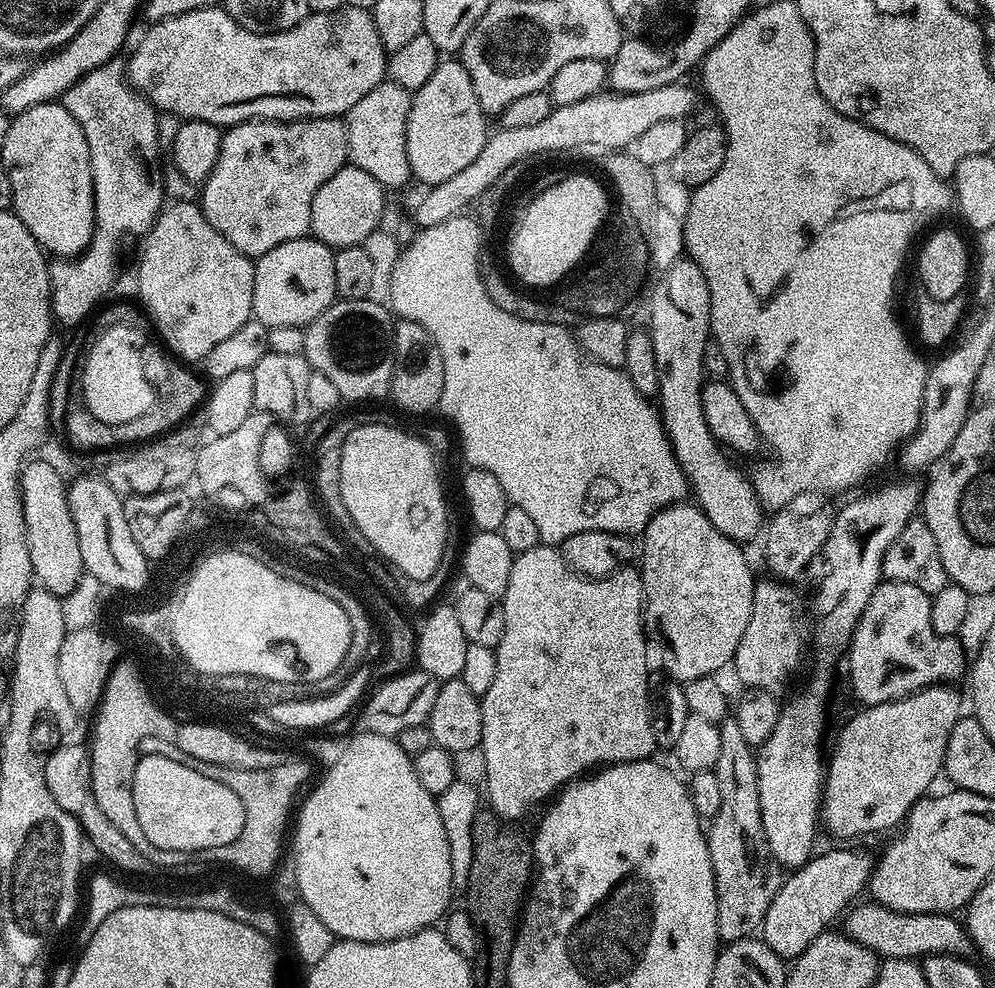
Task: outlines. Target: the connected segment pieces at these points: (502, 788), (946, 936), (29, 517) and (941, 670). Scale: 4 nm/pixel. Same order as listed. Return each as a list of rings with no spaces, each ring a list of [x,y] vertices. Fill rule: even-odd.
[[[542,542],[534,550],[521,552],[513,559],[510,582],[504,591],[502,603],[506,626],[502,634],[502,642],[495,648],[498,658],[498,675],[494,677],[490,690],[486,690],[486,694],[480,701],[482,738],[478,752],[479,755],[484,755],[484,772],[488,775],[486,800],[487,803],[488,800],[492,803],[489,804],[491,811],[497,812],[503,820],[516,822],[527,808],[534,807],[539,800],[547,801],[553,793],[577,779],[585,770],[610,764],[625,764],[631,760],[646,760],[657,751],[657,747],[654,734],[650,730],[650,714],[652,713],[650,691],[648,692],[648,648],[650,652],[650,644],[646,639],[642,615],[644,587],[640,581],[639,571],[635,567],[621,568],[620,571],[604,576],[600,580],[585,578],[568,567],[568,563],[560,557],[555,547]]]
[[[875,902],[857,903],[847,913],[843,921],[843,931],[854,942],[866,946],[877,956],[890,960],[916,960],[945,952],[947,956],[971,957],[974,945],[968,937],[968,929],[963,923],[956,921],[952,914],[906,914],[895,912]]]
[[[29,459],[20,475],[22,510],[26,514],[26,538],[30,542],[30,566],[35,583],[55,596],[65,598],[85,573],[82,550],[78,550],[78,530],[70,518],[68,484],[48,460]]]
[[[884,580],[874,590],[858,626],[852,632],[852,642],[846,649],[846,660],[848,656],[848,676],[852,679],[852,692],[861,701],[861,705],[885,704],[888,700],[900,700],[903,696],[909,696],[912,692],[920,692],[924,688],[931,688],[933,684],[951,685],[952,680],[956,680],[960,675],[965,675],[966,669],[970,664],[970,656],[964,653],[964,648],[959,644],[956,636],[939,636],[930,622],[930,606],[932,605],[932,596],[927,592],[918,590],[918,586],[910,586],[910,582],[894,582],[893,580]]]

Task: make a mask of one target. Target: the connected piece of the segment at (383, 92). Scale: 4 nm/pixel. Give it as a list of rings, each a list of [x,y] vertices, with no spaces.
[[[385,82],[374,86],[366,98],[354,102],[354,106],[346,114],[346,123],[348,126],[348,158],[351,167],[358,170],[366,170],[374,182],[378,182],[385,190],[400,188],[404,183],[413,179],[410,162],[407,160],[407,116],[410,114],[413,97],[409,89],[398,86],[391,82]]]

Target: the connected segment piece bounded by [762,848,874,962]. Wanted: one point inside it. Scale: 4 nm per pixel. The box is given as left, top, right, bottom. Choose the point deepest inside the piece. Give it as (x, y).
(811, 898)

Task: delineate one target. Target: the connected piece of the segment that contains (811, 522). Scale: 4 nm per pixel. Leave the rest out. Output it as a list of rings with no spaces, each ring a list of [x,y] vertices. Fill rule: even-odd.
[[[803,492],[796,495],[784,508],[777,509],[775,516],[766,528],[764,556],[766,564],[775,579],[790,582],[792,578],[802,576],[809,562],[823,551],[826,538],[829,537],[835,520],[835,507],[826,501],[821,493]]]

